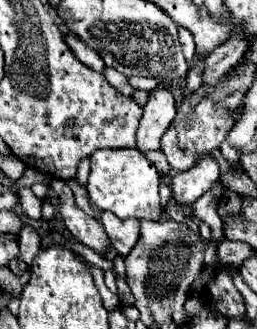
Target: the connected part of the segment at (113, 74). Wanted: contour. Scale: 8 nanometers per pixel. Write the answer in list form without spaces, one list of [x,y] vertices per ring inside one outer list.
[[[105,67],[105,79],[117,89],[117,91],[121,91],[121,93],[125,93],[125,95],[131,95],[133,93],[133,87],[129,85],[129,81],[127,81],[127,77],[123,75],[123,73],[117,73],[115,69],[109,69],[109,67]]]

